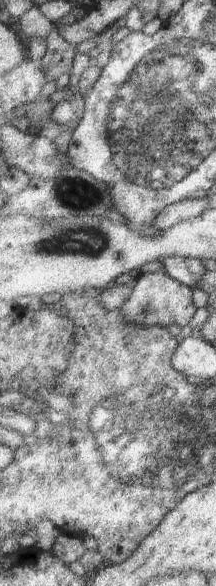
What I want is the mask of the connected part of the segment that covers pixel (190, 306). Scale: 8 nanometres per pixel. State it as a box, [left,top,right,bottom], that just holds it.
[122,269,196,328]

